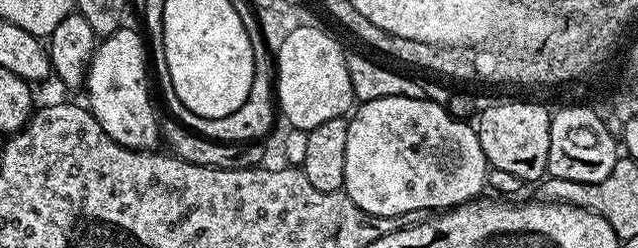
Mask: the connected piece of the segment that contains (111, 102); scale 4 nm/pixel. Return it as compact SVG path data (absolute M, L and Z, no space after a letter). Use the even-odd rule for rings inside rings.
M122 27L108 37L102 38L95 46L95 53L91 56L91 65L87 69L85 90L91 113L101 123L101 127L117 143L130 149L154 150L155 144L161 141L161 121L155 118L155 109L151 106L151 93L147 90L147 67L149 71L149 49L144 38L134 33L128 27Z

